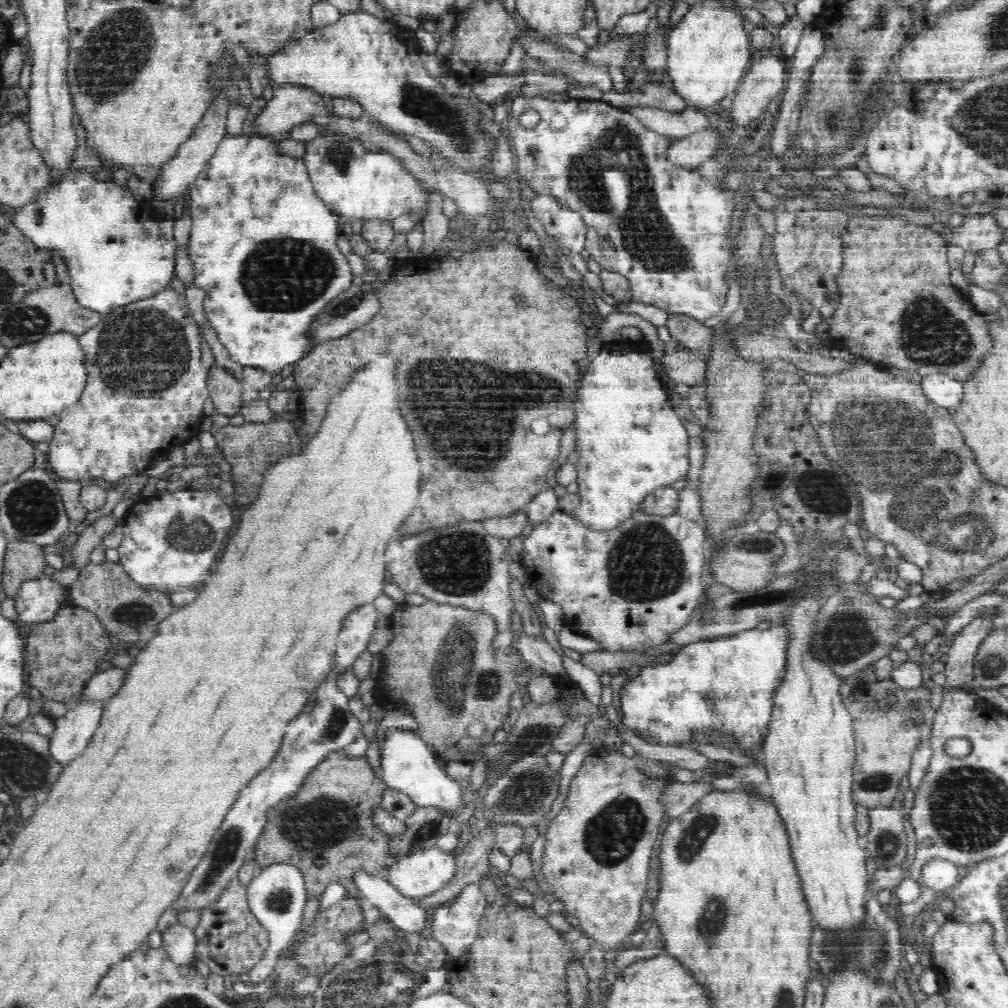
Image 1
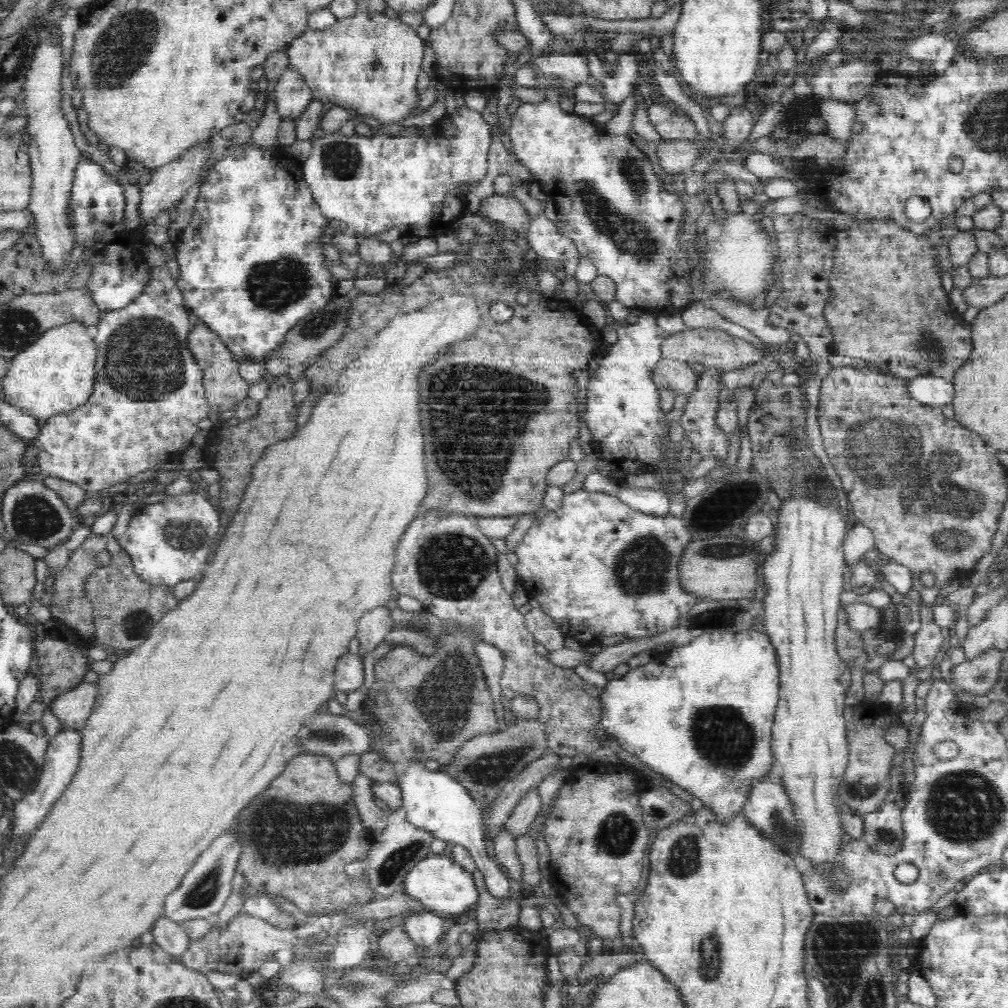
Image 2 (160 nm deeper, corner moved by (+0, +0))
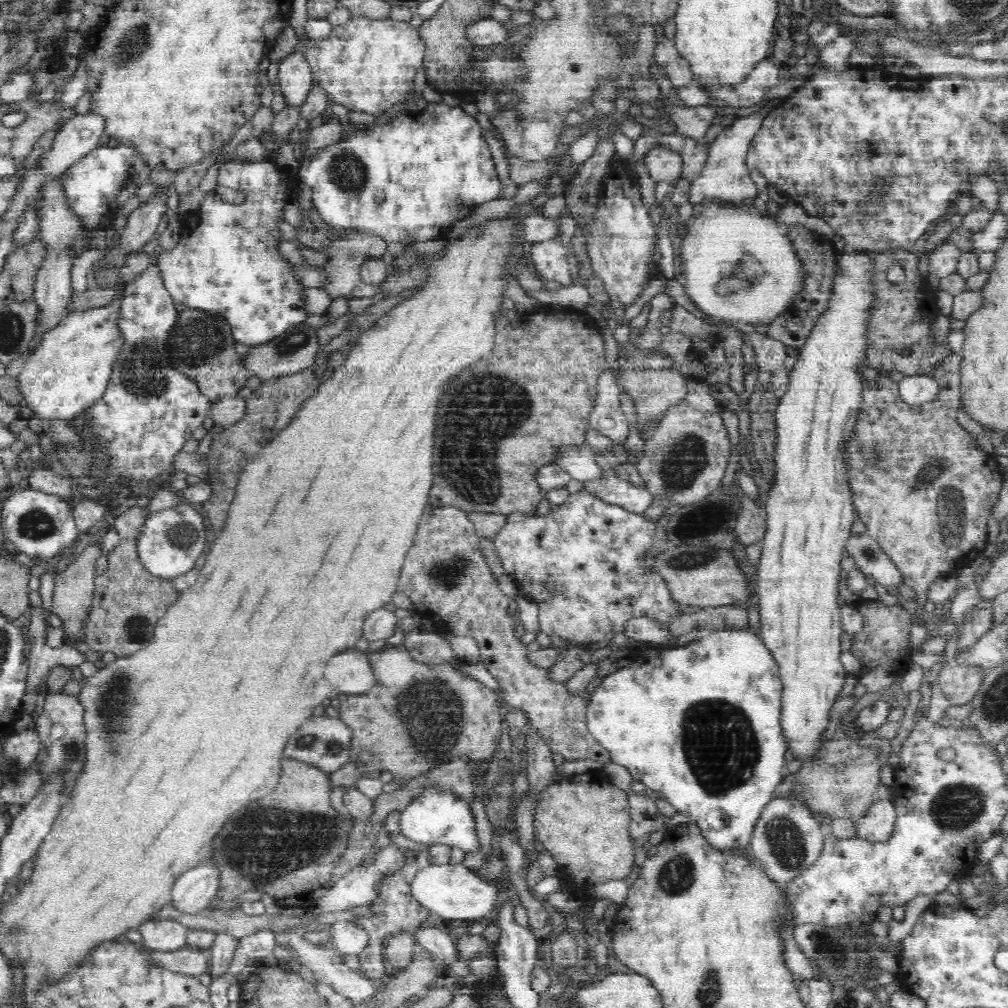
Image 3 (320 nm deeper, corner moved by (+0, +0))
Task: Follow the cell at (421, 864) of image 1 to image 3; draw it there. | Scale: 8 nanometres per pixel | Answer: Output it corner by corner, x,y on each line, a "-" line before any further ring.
432,864
420,869
412,881
411,893
430,912
450,921
489,919
502,906
502,897
506,897
498,883
480,878
463,864

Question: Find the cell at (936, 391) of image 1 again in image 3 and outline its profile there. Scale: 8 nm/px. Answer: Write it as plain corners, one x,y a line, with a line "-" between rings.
928,374
904,375
897,384
900,398
910,405
932,402
940,392
940,385

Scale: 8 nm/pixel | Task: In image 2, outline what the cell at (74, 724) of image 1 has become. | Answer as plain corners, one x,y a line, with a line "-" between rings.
71,728
60,729
60,732
49,742
45,763
41,770
42,776
40,776
36,788
19,801
13,802
14,825
10,826
9,830
9,838
13,846
14,837
26,836
24,840
27,840
28,836
40,826
40,820
44,820
48,810
52,810
52,804
58,800
58,796
62,796
64,788
70,784
70,780
78,768
78,760
80,760
81,732
82,730
72,730

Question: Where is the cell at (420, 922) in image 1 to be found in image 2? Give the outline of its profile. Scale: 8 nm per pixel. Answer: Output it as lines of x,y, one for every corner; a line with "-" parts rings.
432,911
414,913
401,925
405,932
417,945
432,946
443,940
449,920

